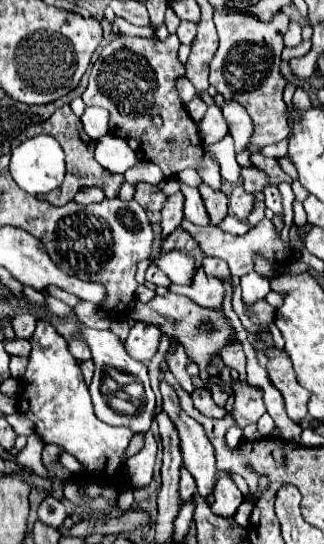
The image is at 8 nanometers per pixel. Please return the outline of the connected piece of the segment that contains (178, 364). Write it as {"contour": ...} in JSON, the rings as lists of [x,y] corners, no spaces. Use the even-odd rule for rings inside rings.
{"contour":[[[176,342],[174,350],[166,354],[166,364],[168,364],[170,372],[174,374],[174,378],[184,386],[184,390],[186,390],[186,392],[192,392],[192,390],[194,390],[194,384],[192,384],[190,374],[186,372],[188,356],[186,356],[186,352],[184,352],[184,348],[182,348],[180,342]]]}

